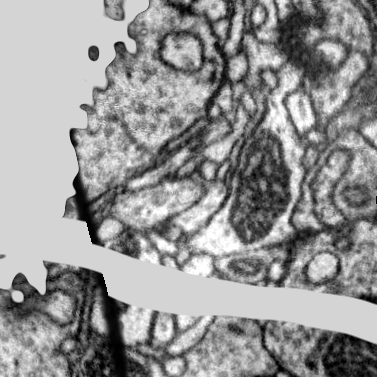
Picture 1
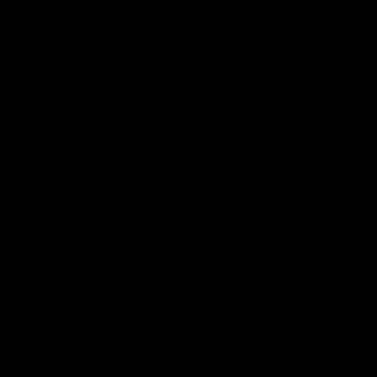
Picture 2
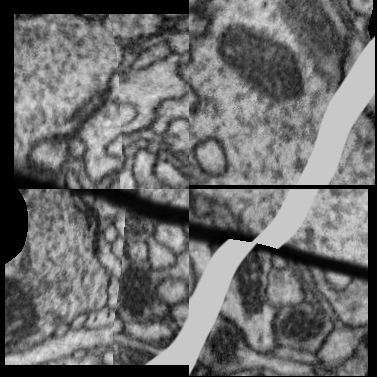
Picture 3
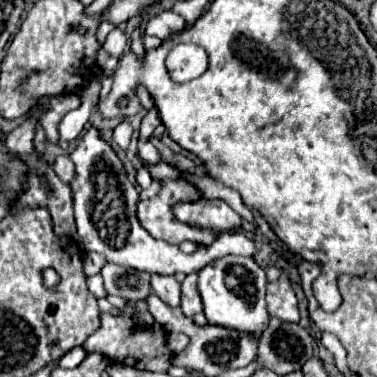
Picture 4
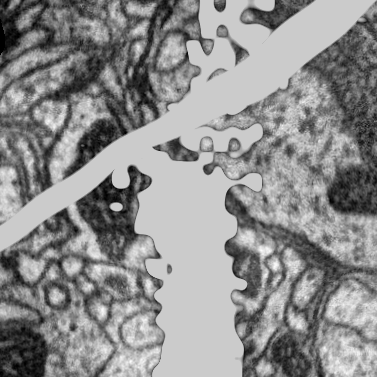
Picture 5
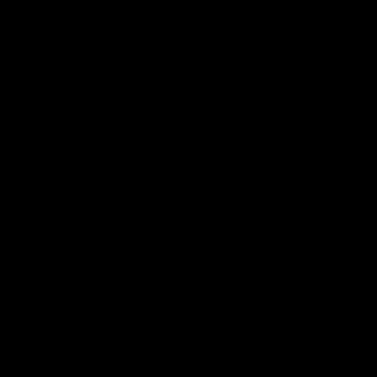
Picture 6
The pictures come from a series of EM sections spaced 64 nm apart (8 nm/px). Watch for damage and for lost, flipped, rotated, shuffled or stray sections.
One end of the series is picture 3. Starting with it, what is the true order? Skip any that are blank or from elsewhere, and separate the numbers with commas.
3, 4, 1, 5

